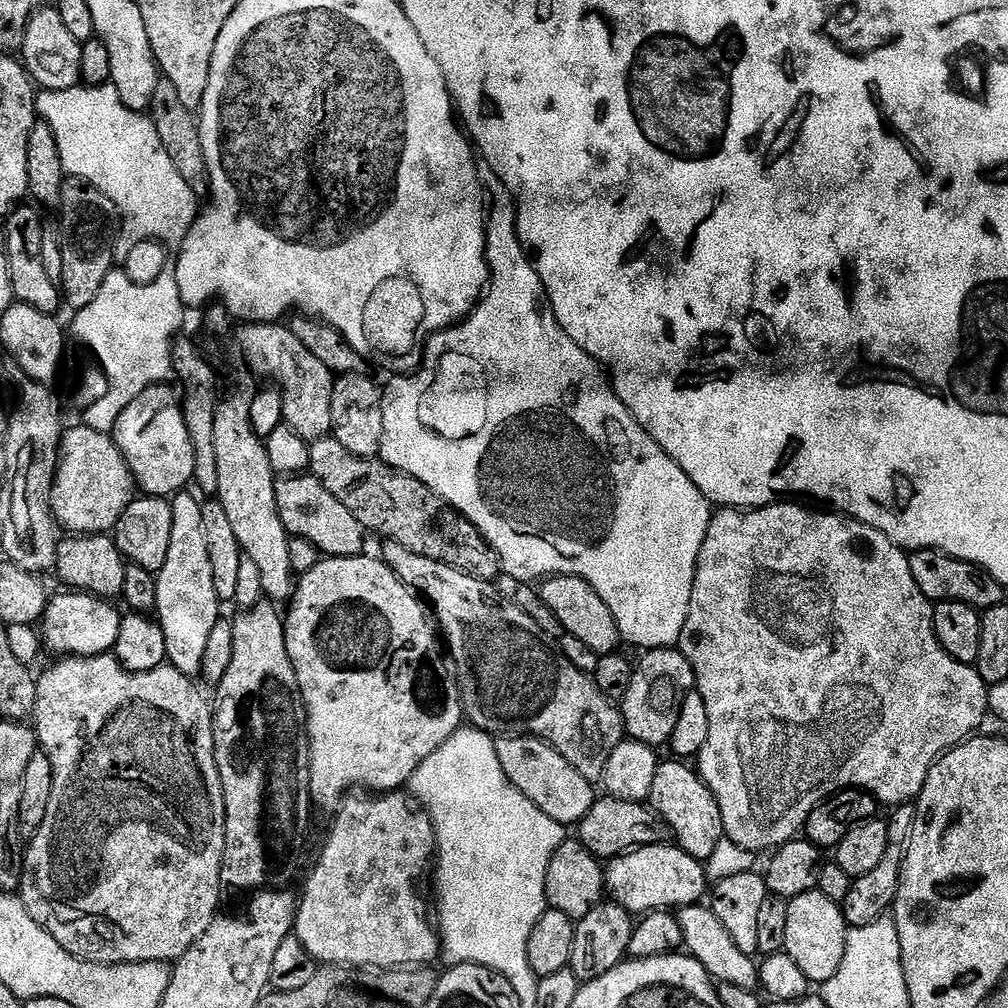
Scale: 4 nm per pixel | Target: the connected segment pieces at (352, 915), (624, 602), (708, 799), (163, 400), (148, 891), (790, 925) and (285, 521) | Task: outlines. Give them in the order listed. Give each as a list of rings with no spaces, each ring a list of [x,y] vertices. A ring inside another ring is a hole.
[[[403,791],[385,792],[383,794],[356,794],[345,799],[343,803],[335,809],[336,817],[332,820],[332,825],[328,828],[328,837],[324,840],[324,845],[320,848],[320,853],[316,856],[316,865],[303,877],[304,893],[299,893],[296,905],[296,926],[294,935],[298,937],[302,946],[312,955],[317,965],[335,966],[338,968],[350,968],[353,970],[395,970],[397,968],[419,968],[421,966],[435,965],[435,960],[439,961],[442,956],[440,946],[440,934],[433,917],[430,915],[430,904],[424,901],[424,896],[420,893],[420,888],[416,885],[416,880],[424,876],[424,871],[429,871],[436,855],[436,828],[432,825],[428,813],[418,810],[407,795],[404,797]]]
[[[500,200],[487,201],[484,237],[488,247],[486,255],[490,279],[482,302],[461,323],[436,333],[430,341],[430,359],[427,363],[419,370],[397,379],[400,381],[382,396],[380,409],[384,433],[379,459],[400,472],[418,478],[418,482],[434,490],[441,500],[464,515],[499,556],[503,575],[513,576],[522,582],[540,582],[553,576],[582,578],[599,594],[602,602],[610,606],[610,614],[614,614],[614,622],[618,622],[625,645],[633,644],[639,650],[676,648],[680,643],[682,626],[686,626],[698,554],[714,515],[713,505],[698,490],[698,486],[690,482],[687,474],[659,448],[654,438],[650,438],[648,431],[632,417],[628,407],[617,398],[611,387],[604,385],[603,388],[592,377],[588,369],[589,361],[578,342],[566,334],[546,303],[536,265],[516,233],[516,213],[509,205],[507,208]]]
[[[680,758],[665,759],[658,766],[658,774],[654,774],[654,786],[648,800],[652,811],[666,822],[676,847],[695,860],[705,862],[717,849],[718,842],[725,837],[722,810],[718,810],[718,802],[700,777],[699,771],[688,764],[691,763]]]
[[[168,386],[135,396],[118,418],[114,439],[122,458],[128,463],[128,469],[132,471],[135,487],[143,495],[171,498],[193,483],[194,446],[177,397]]]
[[[115,655],[64,658],[53,668],[39,673],[36,682],[36,711],[34,727],[39,747],[54,766],[54,794],[46,810],[46,822],[27,841],[24,853],[24,873],[18,893],[20,901],[30,910],[30,918],[38,922],[71,956],[89,960],[91,964],[141,964],[158,962],[168,964],[182,958],[194,942],[206,934],[220,908],[220,871],[226,846],[226,806],[222,778],[218,774],[214,746],[214,708],[204,701],[195,688],[193,677],[183,676],[177,668],[165,666],[149,672],[127,672]]]
[[[819,890],[798,894],[788,901],[784,951],[790,958],[794,958],[794,962],[798,962],[798,967],[802,969],[802,974],[806,974],[809,982],[822,986],[830,978],[834,978],[834,974],[838,974],[838,970],[844,966],[848,930],[843,907],[830,902],[826,894]]]
[[[310,474],[277,479],[276,497],[278,518],[282,518],[282,526],[289,537],[310,542],[320,551],[321,557],[350,558],[365,551],[366,530],[362,522],[358,522],[358,518],[354,518],[354,514],[350,514],[350,510]]]

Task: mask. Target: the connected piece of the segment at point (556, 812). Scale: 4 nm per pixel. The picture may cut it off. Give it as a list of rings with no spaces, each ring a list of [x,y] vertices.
[[[533,736],[500,738],[496,740],[496,753],[508,781],[554,822],[579,825],[598,798],[598,792],[592,789],[595,788],[593,781],[582,778],[582,774],[578,774],[578,770],[574,770],[574,766],[545,740],[536,740]]]

